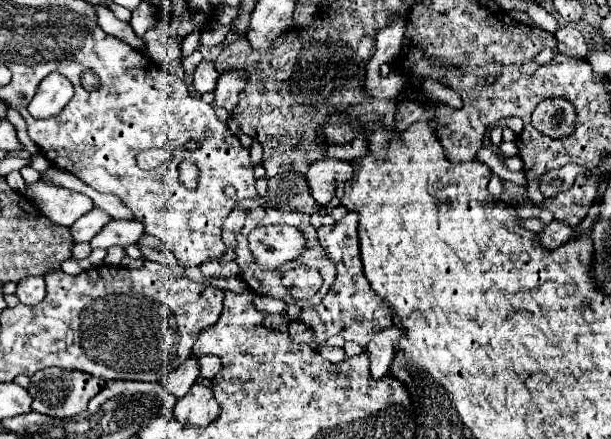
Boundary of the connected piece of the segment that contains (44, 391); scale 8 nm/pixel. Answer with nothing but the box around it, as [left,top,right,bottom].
[28,367,106,419]

